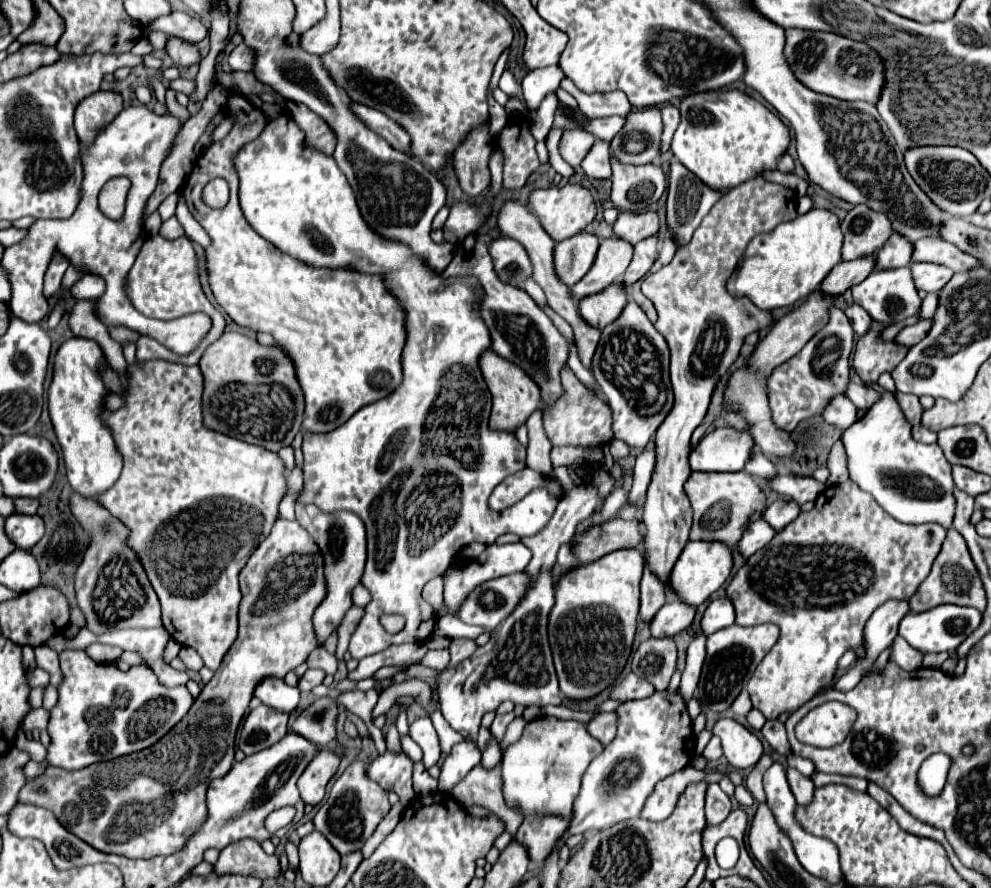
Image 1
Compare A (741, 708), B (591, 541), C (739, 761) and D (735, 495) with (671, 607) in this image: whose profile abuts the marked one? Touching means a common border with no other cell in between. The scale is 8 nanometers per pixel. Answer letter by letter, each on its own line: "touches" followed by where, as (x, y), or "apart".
A: apart
B: apart
C: apart
D: apart

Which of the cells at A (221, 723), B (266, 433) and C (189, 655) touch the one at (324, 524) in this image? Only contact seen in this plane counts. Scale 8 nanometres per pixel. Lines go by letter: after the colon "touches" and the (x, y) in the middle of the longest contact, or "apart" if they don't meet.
A: touches (323, 577)
B: apart
C: apart

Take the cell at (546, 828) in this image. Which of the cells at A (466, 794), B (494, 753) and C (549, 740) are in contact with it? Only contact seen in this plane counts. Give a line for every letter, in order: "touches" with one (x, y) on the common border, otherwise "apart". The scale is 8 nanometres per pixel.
A: touches (520, 825)
B: apart
C: touches (547, 815)

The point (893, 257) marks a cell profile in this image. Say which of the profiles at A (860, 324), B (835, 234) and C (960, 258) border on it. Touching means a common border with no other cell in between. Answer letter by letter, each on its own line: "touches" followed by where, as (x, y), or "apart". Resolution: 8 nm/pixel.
A: apart
B: apart
C: touches (911, 254)

